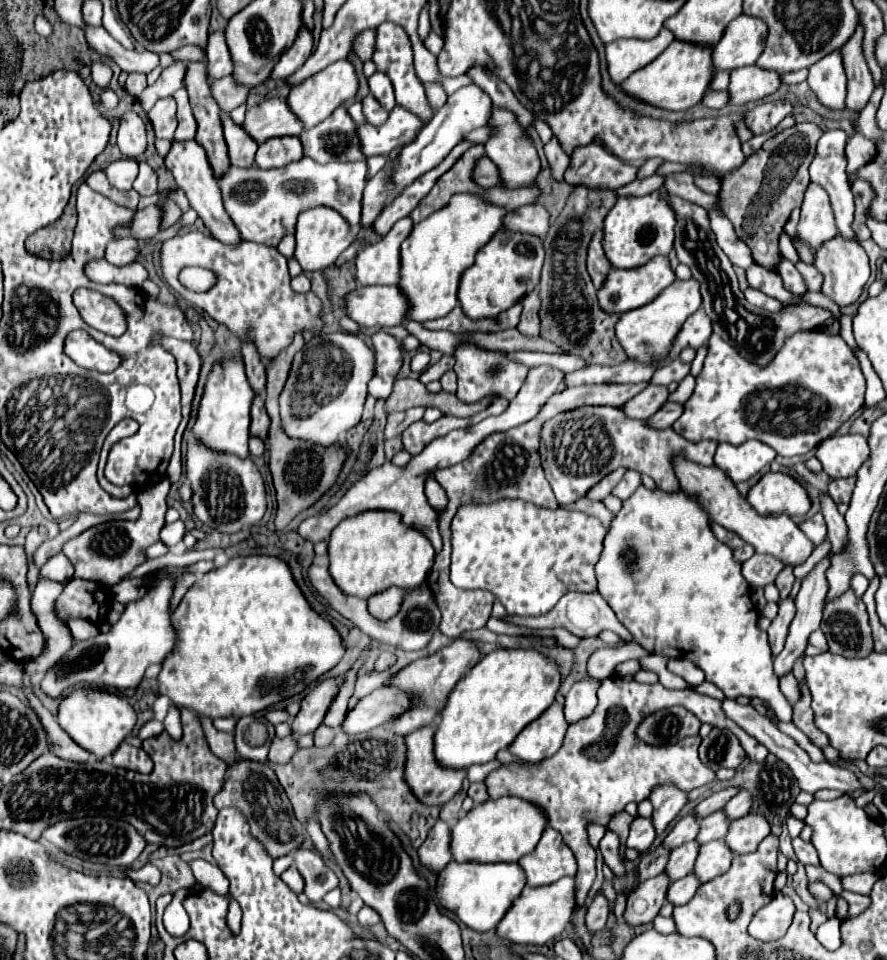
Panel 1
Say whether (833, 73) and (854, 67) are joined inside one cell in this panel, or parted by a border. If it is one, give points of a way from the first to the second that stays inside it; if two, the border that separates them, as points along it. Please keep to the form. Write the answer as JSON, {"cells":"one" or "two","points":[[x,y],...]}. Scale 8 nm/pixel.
{"cells":"two","points":[[840,50],[843,60],[843,67],[845,68],[845,73],[847,76],[846,108]]}

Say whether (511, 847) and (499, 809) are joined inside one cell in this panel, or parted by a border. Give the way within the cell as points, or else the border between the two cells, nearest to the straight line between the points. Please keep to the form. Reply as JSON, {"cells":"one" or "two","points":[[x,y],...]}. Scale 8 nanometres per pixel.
{"cells":"one","points":[[506,822]]}

